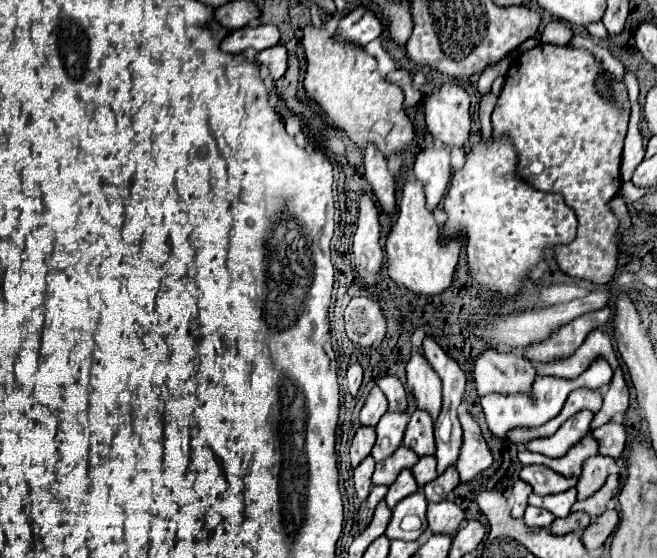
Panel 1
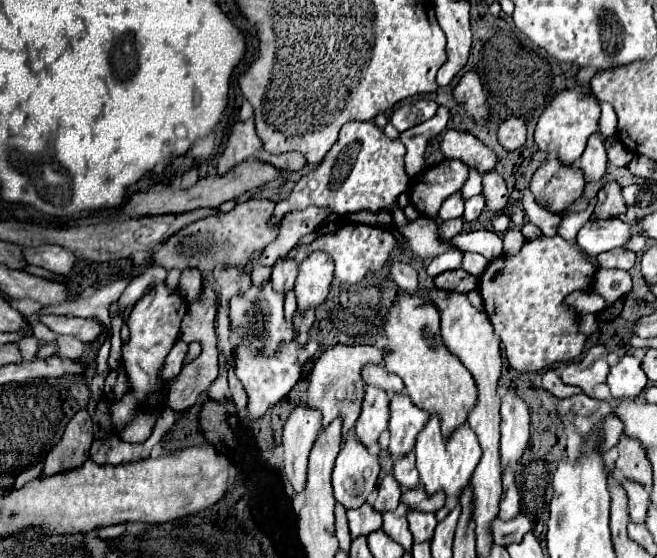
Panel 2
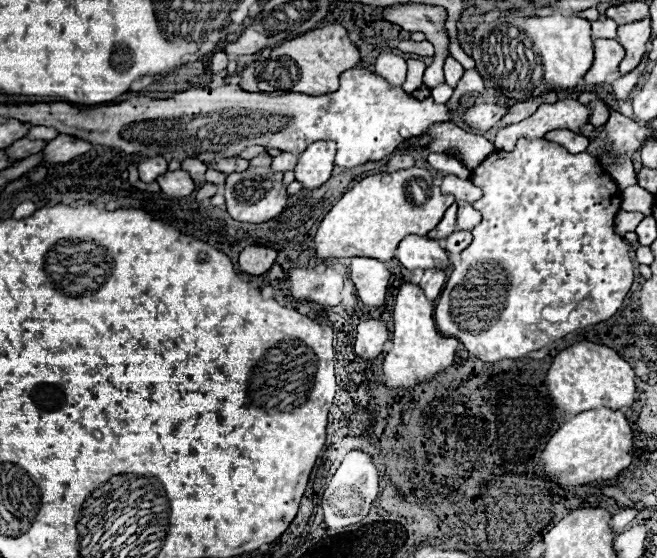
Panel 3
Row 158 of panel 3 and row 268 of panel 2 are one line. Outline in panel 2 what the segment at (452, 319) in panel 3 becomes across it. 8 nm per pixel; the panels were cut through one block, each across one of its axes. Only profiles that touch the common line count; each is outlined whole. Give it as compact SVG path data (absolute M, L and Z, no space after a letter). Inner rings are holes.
M560 236L526 240L518 254L502 254L490 260L478 278L478 292L512 370L520 374L540 372L558 362L580 360L584 356L588 336L580 332L580 316L564 304L564 298L578 290L590 290L594 274L596 266L582 250Z

